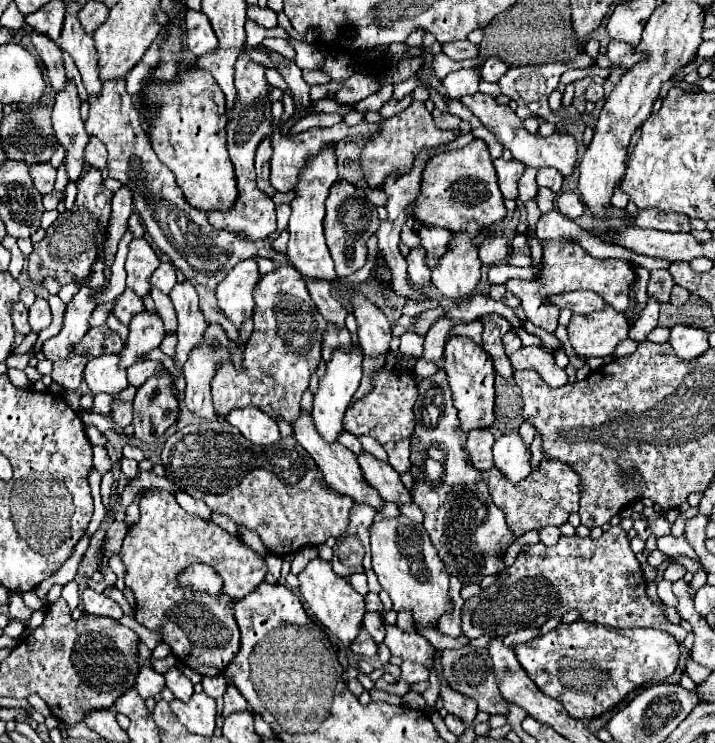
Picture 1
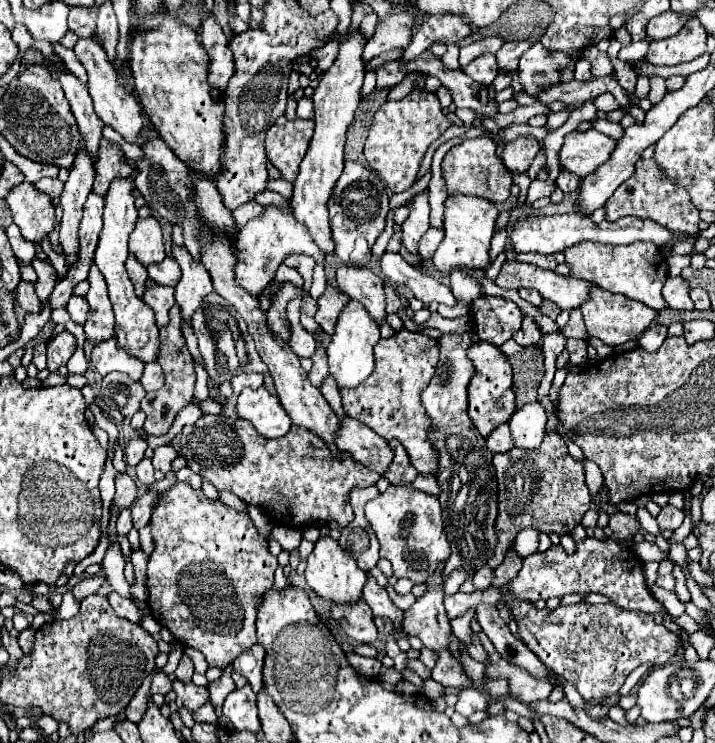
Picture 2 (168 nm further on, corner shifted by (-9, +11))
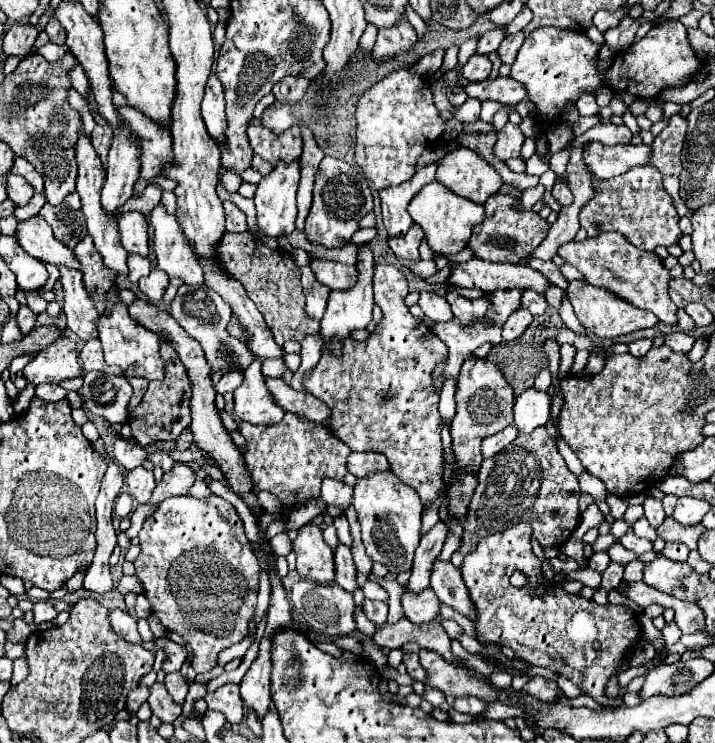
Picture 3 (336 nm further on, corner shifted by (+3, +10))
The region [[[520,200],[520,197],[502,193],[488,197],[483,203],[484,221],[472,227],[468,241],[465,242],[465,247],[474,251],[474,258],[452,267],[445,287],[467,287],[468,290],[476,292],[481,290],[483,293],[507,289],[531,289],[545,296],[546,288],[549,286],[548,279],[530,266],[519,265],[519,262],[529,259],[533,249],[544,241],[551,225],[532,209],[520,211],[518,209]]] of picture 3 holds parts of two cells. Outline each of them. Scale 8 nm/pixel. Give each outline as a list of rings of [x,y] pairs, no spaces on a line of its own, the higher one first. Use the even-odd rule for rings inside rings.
[[[495,193],[483,203],[484,221],[472,227],[468,241],[465,242],[465,247],[474,251],[475,259],[519,264],[520,261],[529,259],[533,249],[536,249],[540,242],[544,241],[545,234],[548,233],[551,225],[532,209],[520,211],[518,209],[520,200],[520,197],[513,197],[512,194]]]
[[[473,258],[452,267],[445,285],[445,287],[467,287],[468,290],[476,292],[481,290],[483,293],[507,289],[531,289],[545,296],[549,281],[530,266]]]

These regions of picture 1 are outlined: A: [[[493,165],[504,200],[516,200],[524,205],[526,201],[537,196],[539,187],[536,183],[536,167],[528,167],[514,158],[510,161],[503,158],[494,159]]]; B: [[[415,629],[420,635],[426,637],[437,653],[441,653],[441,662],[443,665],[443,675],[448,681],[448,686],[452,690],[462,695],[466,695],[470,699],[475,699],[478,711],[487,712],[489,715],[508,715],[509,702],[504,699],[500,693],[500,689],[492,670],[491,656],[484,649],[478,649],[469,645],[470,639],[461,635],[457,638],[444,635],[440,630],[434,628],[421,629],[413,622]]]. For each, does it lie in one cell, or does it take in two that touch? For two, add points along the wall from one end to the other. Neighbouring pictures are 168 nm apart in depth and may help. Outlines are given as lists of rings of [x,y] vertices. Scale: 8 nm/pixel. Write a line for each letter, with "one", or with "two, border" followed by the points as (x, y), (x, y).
A: two, border (526, 166), (517, 181), (517, 200)
B: two, border (467, 644), (462, 647), (444, 648), (440, 652)

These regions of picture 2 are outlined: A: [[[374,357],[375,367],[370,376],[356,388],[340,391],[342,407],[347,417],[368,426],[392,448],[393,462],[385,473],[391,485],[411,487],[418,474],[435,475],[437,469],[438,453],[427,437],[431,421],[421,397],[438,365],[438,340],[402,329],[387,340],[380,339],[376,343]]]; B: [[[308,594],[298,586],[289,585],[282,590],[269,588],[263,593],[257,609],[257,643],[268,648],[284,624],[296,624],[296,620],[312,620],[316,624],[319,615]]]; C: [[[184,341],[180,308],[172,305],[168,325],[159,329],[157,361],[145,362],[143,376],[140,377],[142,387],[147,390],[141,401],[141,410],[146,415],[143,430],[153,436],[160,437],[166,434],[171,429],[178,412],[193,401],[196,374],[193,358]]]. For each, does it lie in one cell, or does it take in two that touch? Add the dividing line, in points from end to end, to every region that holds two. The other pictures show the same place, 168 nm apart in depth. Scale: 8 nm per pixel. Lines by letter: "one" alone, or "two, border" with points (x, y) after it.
A: two, border (387, 441), (390, 438), (396, 438), (409, 456), (411, 464), (419, 473)
B: one
C: two, border (157, 361), (164, 375), (163, 384), (157, 389), (147, 392)

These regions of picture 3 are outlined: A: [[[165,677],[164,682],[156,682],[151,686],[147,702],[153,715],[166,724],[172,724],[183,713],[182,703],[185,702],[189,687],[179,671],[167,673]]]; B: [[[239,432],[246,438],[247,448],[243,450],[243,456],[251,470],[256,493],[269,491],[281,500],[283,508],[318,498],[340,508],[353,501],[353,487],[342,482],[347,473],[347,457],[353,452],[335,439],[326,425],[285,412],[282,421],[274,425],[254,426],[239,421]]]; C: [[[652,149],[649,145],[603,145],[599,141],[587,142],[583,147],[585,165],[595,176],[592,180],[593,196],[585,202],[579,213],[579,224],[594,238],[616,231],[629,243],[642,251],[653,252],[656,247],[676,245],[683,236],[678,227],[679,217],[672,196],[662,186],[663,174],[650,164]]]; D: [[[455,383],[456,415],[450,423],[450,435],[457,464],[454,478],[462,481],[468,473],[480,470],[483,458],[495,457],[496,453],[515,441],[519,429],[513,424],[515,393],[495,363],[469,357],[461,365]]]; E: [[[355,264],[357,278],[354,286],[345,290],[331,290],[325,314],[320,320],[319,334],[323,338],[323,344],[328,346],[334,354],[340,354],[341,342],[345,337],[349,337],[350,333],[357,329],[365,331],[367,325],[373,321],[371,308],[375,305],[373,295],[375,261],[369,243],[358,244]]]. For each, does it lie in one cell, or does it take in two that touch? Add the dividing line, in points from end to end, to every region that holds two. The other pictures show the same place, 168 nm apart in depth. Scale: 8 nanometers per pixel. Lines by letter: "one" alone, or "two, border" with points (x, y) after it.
A: two, border (164, 682), (167, 692), (181, 704)
B: two, border (341, 479), (338, 477), (325, 477), (320, 483), (319, 497)
C: two, border (649, 164), (630, 168), (611, 179), (595, 178)
D: two, border (512, 424), (486, 436), (481, 441), (480, 451), (483, 457)
E: one

